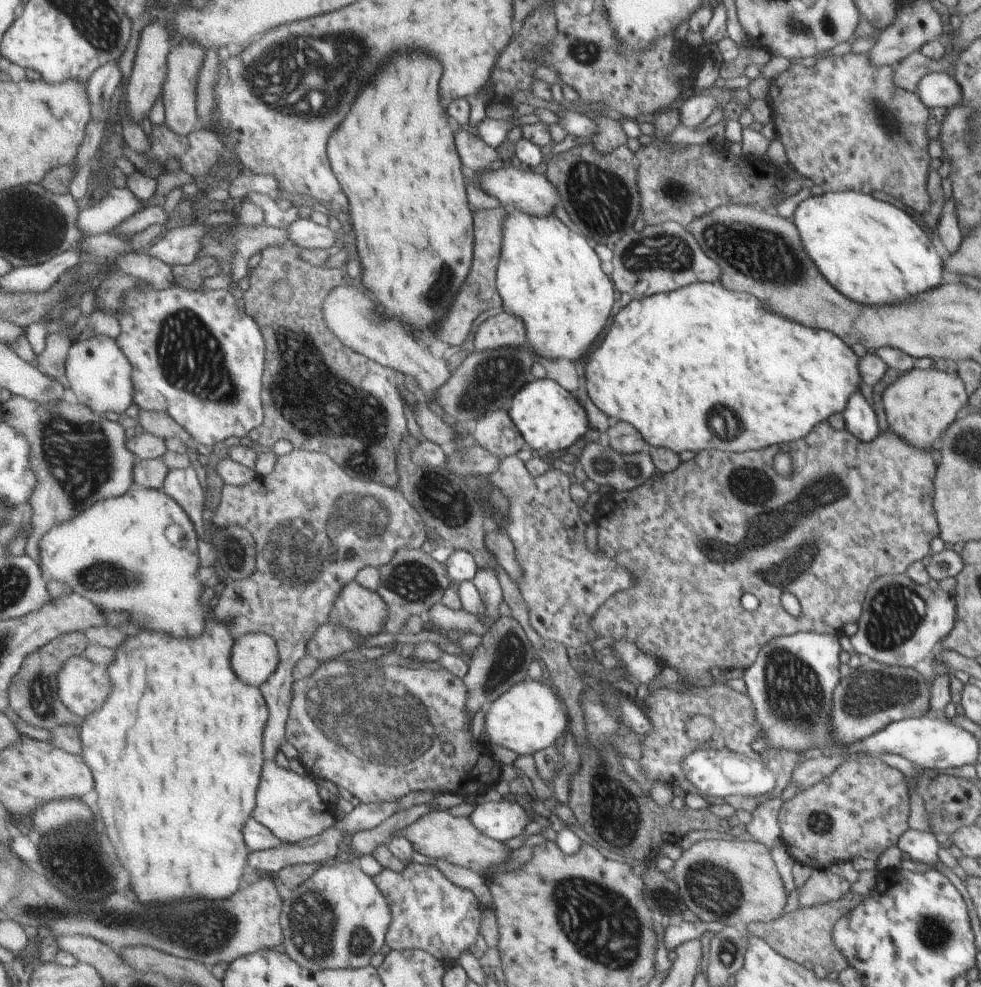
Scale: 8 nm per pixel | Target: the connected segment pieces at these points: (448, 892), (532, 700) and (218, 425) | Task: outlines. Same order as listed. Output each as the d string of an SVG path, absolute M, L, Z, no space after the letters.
M413 861L407 863L399 872L383 867L378 874L373 876L372 881L391 910L391 922L388 924L388 932L385 935L385 944L390 949L396 951L421 949L436 957L444 965L453 965L465 951L475 953L473 946L479 936L481 908L479 908L477 898L467 888L450 882L433 865L419 864Z
M527 677L508 688L482 710L476 717L476 728L477 732L483 731L486 734L487 745L492 750L513 751L523 756L551 744L555 745L555 740L567 730L567 716L561 698L553 694L551 686L547 686L540 679Z
M202 280L197 284L199 287L191 286L191 289L189 286L181 286L174 281L172 287L162 291L134 289L128 293L123 300L124 304L120 311L120 318L117 319L122 326L122 331L116 341L132 364L134 402L137 406L143 411L168 412L192 436L196 447L201 450L210 450L213 444L225 442L231 436L237 436L237 438L247 436L253 428L257 428L265 422L265 412L263 412L263 402L261 402L261 384L263 384L264 370L268 362L268 345L260 325L249 314L245 314L239 297L235 295L231 287L213 290L201 285L201 282Z

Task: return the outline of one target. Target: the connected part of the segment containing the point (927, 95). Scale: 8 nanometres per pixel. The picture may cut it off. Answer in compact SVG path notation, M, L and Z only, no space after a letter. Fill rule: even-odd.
M933 73L925 75L919 81L915 94L929 108L937 108L943 112L961 100L962 90L953 76Z

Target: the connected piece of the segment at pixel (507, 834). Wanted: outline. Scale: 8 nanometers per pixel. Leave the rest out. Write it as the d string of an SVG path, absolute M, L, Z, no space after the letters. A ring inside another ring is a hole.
M515 801L478 802L469 818L481 832L498 841L522 835L530 821L527 810Z

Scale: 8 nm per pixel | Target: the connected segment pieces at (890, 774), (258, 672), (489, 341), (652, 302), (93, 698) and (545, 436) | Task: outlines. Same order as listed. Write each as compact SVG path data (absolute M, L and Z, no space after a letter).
M865 755L849 757L837 765L829 777L806 790L797 790L791 800L780 806L778 812L781 842L796 862L817 871L838 860L849 861L858 856L876 860L884 848L895 845L899 835L909 828L907 818L909 802L901 772L891 766L885 766L877 757Z
M254 630L234 640L232 667L246 685L261 688L279 663L280 645L270 634Z
M502 312L480 320L477 325L475 351L516 349L526 343L527 330L519 317Z
M691 284L685 288L676 288L665 293L657 293L644 299L632 299L619 309L613 318L613 324L607 330L603 342L594 352L589 354L589 362L585 365L585 382L587 394L591 402L612 421L628 422L641 435L641 438L650 446L667 447L673 452L703 451L717 449L720 451L758 451L763 446L771 444L787 444L803 438L815 424L827 420L829 414L843 412L848 400L861 388L862 378L858 371L859 358L841 342L837 335L827 330L813 330L791 320L785 320L771 312L761 300L751 294L731 292L719 284Z
M85 653L67 661L59 673L59 693L67 708L80 716L88 716L104 706L114 687L109 667L93 663Z
M551 379L527 380L518 388L509 401L505 412L516 425L525 442L525 447L544 453L563 450L573 444L585 432L585 415L582 406Z

